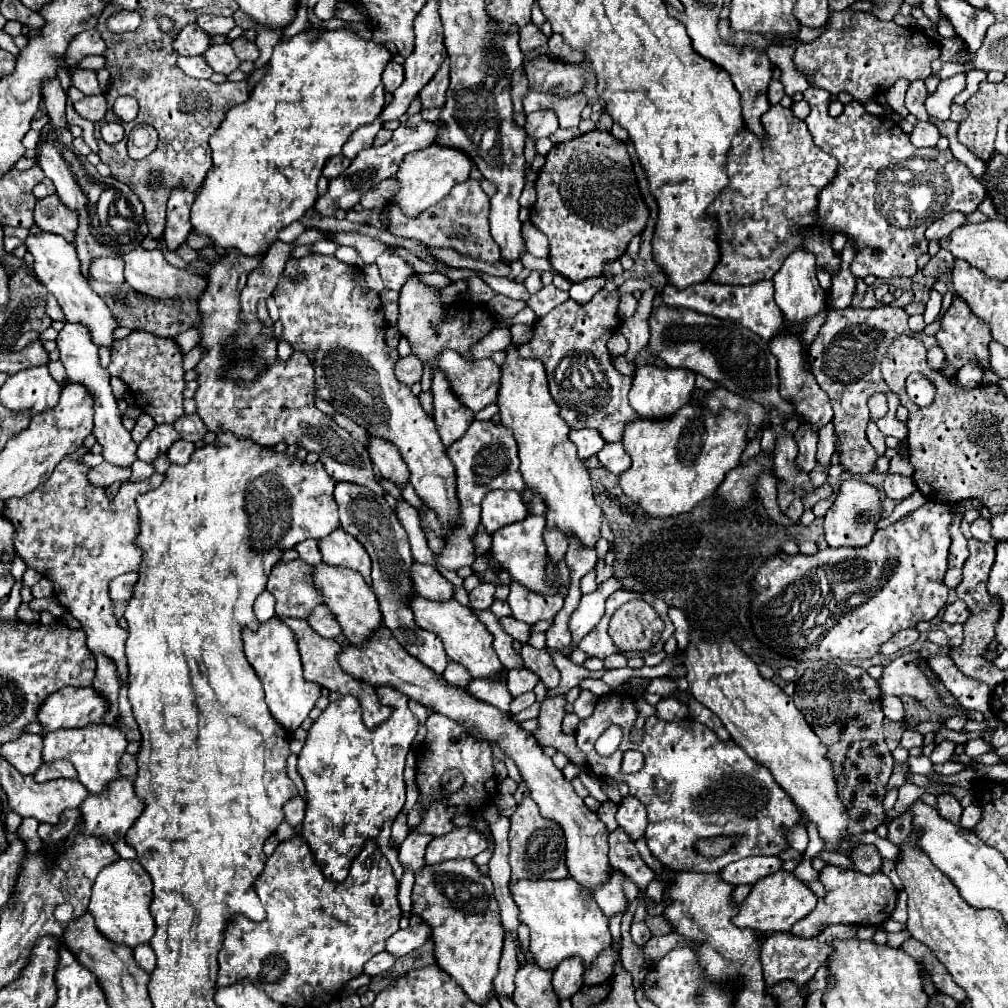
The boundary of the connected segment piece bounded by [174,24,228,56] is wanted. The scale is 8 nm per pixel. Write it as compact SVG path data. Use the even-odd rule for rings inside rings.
M188 24L180 34L176 34L174 46L176 52L182 56L196 56L196 54L204 54L214 44L224 44L226 40L228 38L224 34L210 36L198 24Z

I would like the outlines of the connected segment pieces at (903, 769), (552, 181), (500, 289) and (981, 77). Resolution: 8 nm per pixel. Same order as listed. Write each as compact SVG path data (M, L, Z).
M894 762L894 772L892 772L892 778L890 778L888 786L890 786L890 788L900 788L900 786L906 782L908 772L910 772L910 768L908 768L908 764L906 764L906 762L904 762L904 764Z
M594 130L574 140L552 146L546 156L546 164L536 178L536 192L538 200L532 206L530 220L548 236L550 264L554 272L562 274L570 282L600 276L604 262L620 258L626 252L630 240L640 234L648 222L648 210L644 200L640 198L636 176L632 172L632 162L626 154L626 144L612 138L610 132Z
M482 276L482 280L498 294L504 294L504 296L510 296L510 298L516 298L516 300L522 300L526 302L530 298L530 292L520 284L520 282L514 282L510 278L494 278L494 276Z
M985 71L966 72L966 88L954 97L953 102L964 105L978 91L980 82L986 80L986 77L987 73Z

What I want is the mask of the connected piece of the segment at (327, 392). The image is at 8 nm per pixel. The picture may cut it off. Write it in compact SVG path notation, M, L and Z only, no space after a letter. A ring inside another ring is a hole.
M308 254L304 258L290 258L284 270L284 278L280 278L274 300L280 310L280 322L284 326L282 340L288 340L294 350L304 352L314 370L316 370L316 396L328 400L338 412L352 418L356 424L366 428L374 436L382 436L388 442L396 444L404 462L410 468L410 482L420 498L432 504L442 526L452 526L456 520L456 484L454 484L454 466L446 456L446 448L436 432L434 420L422 410L416 396L412 396L410 388L396 380L394 366L398 362L396 348L390 348L384 342L386 320L380 304L380 296L368 296L368 286L364 282L364 274L356 266L348 266L340 262L336 256L324 254ZM306 274L300 284L292 284L288 276Z

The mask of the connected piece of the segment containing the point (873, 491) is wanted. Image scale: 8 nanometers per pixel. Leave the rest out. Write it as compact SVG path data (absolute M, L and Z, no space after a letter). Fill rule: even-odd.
M848 478L842 482L840 492L834 500L834 504L830 506L830 510L824 516L824 534L826 534L826 542L832 548L840 548L840 546L866 546L874 532L876 532L876 522L882 518L882 506L880 506L880 492L876 486L858 480L858 478Z

